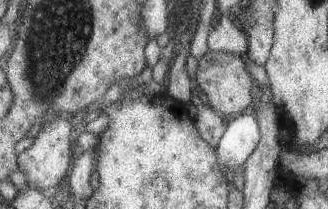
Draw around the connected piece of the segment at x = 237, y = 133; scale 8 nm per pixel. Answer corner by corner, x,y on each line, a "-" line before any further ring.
254,111
240,114
227,124
218,146
217,155
224,173
242,166
258,148
261,126

